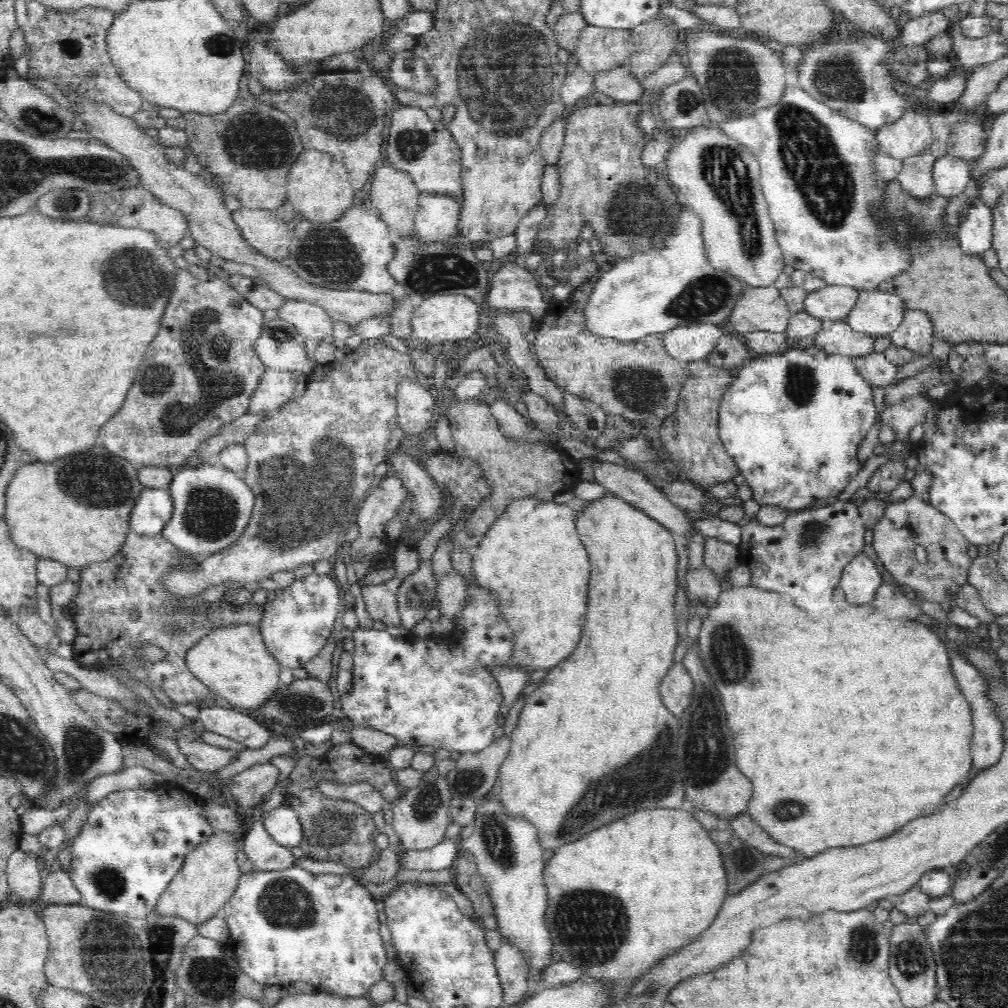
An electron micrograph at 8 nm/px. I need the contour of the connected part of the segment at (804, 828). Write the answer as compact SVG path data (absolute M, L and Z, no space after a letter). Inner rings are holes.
M838 582L830 606L824 612L818 612L818 615L800 610L793 603L790 594L766 591L751 585L725 590L717 598L716 606L709 608L700 626L698 639L700 658L722 696L722 704L728 716L728 726L736 744L736 764L740 772L746 774L752 781L752 798L748 802L746 811L758 826L776 841L796 849L805 858L816 856L831 848L856 846L886 838L898 828L902 828L906 822L920 816L930 816L942 806L942 798L952 792L954 786L961 784L970 770L974 770L970 756L972 732L974 732L970 706L958 690L958 684L952 676L950 656L946 652L946 646L936 636L937 631L931 627L930 621L912 620L896 613L879 612L872 602L850 604Z

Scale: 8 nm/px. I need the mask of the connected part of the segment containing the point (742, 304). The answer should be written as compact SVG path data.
M773 284L744 291L733 312L728 323L740 337L744 333L760 330L784 333L792 315Z

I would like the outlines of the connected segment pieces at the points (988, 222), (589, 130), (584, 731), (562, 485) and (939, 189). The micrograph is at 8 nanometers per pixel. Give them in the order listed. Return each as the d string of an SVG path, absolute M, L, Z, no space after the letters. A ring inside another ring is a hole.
M978 197L974 198L972 208L962 212L962 220L955 233L964 254L980 256L990 250L992 228L992 207Z
M617 102L613 106L604 106L604 104L597 103L594 106L588 106L586 108L579 108L570 116L568 116L566 128L564 130L564 142L561 148L559 159L555 166L558 169L560 192L559 197L550 208L547 209L546 217L539 224L539 231L537 232L536 246L540 248L553 248L553 250L566 250L572 242L577 242L580 237L580 232L584 224L590 224L592 230L595 231L595 236L600 241L602 246L602 252L608 256L614 256L618 258L628 259L637 253L644 253L652 251L654 248L662 248L664 246L664 238L668 238L674 228L676 228L676 220L678 220L678 214L684 210L682 204L678 202L678 198L683 200L678 194L675 186L670 184L670 179L665 173L656 173L655 168L648 168L642 165L642 152L645 146L649 143L648 136L642 130L642 127L638 127L637 118L642 113L641 107L636 103L619 103ZM662 196L666 196L666 212L664 212L664 226L662 226Z
M608 493L601 498L590 500L589 505L582 506L580 512L581 514L576 520L576 532L581 543L588 548L590 566L592 566L590 592L588 592L588 620L584 624L582 640L580 640L576 652L572 652L572 656L568 660L560 662L556 668L547 670L544 682L541 680L538 687L525 698L525 704L519 714L518 725L509 736L511 746L508 756L499 770L499 801L504 805L508 816L523 818L534 824L533 827L536 829L541 848L552 851L582 838L584 834L588 834L604 824L610 824L612 820L622 818L626 814L632 814L638 810L648 810L648 808L680 809L685 800L685 788L683 780L680 778L678 762L676 762L676 742L678 742L678 730L680 730L679 717L673 715L664 706L659 691L664 675L674 664L673 656L679 641L674 620L674 595L678 588L676 578L678 555L672 532L644 512L632 507L625 500Z
M477 397L465 401L455 398L446 413L452 438L456 443L456 454L479 462L492 488L490 496L486 496L472 512L462 532L446 534L456 546L473 551L512 501L527 496L550 501L554 496L570 491L582 482L577 462L564 450L504 436L498 429L496 417L490 411L489 401L478 403Z
M950 155L935 160L932 178L935 194L946 198L960 194L969 183L971 172L975 169L976 159L964 160Z

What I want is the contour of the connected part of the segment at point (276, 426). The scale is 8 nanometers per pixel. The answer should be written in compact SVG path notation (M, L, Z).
M362 339L358 347L350 354L346 355L342 360L332 361L324 369L313 374L308 378L304 393L296 397L291 403L280 408L278 411L269 415L264 421L256 426L256 430L252 432L251 436L246 438L244 447L247 450L248 465L241 473L244 483L253 491L255 495L255 508L253 509L250 524L244 531L244 534L218 553L210 556L204 556L199 559L199 563L192 568L180 568L168 574L162 574L164 587L173 596L178 598L194 597L202 594L206 589L215 586L223 585L225 583L232 583L235 586L244 585L245 583L260 582L264 578L268 578L271 574L278 571L293 571L304 564L314 564L323 558L329 559L336 555L339 545L343 542L343 533L346 527L351 526L355 522L355 517L358 508L367 494L376 485L377 481L374 475L375 467L386 461L387 452L386 447L389 446L390 436L392 431L397 426L397 387L403 379L410 379L417 381L418 376L414 371L414 364L407 353L400 353L390 346L380 343L378 339Z

